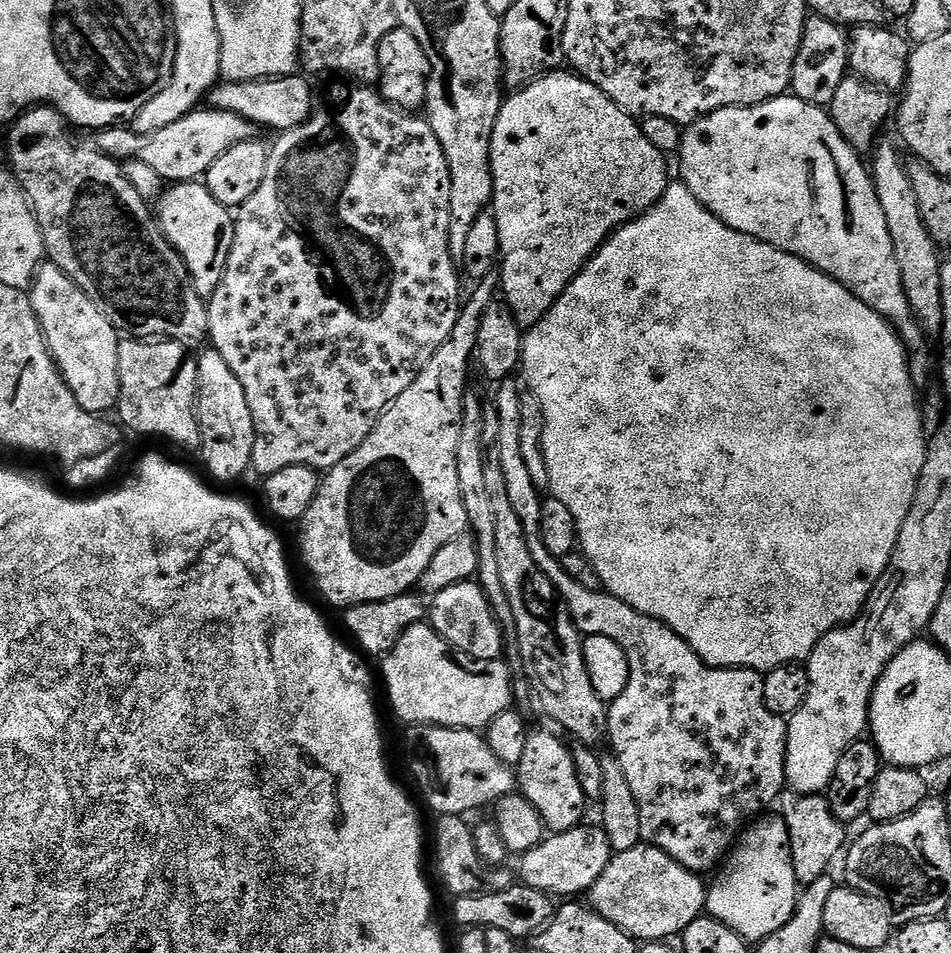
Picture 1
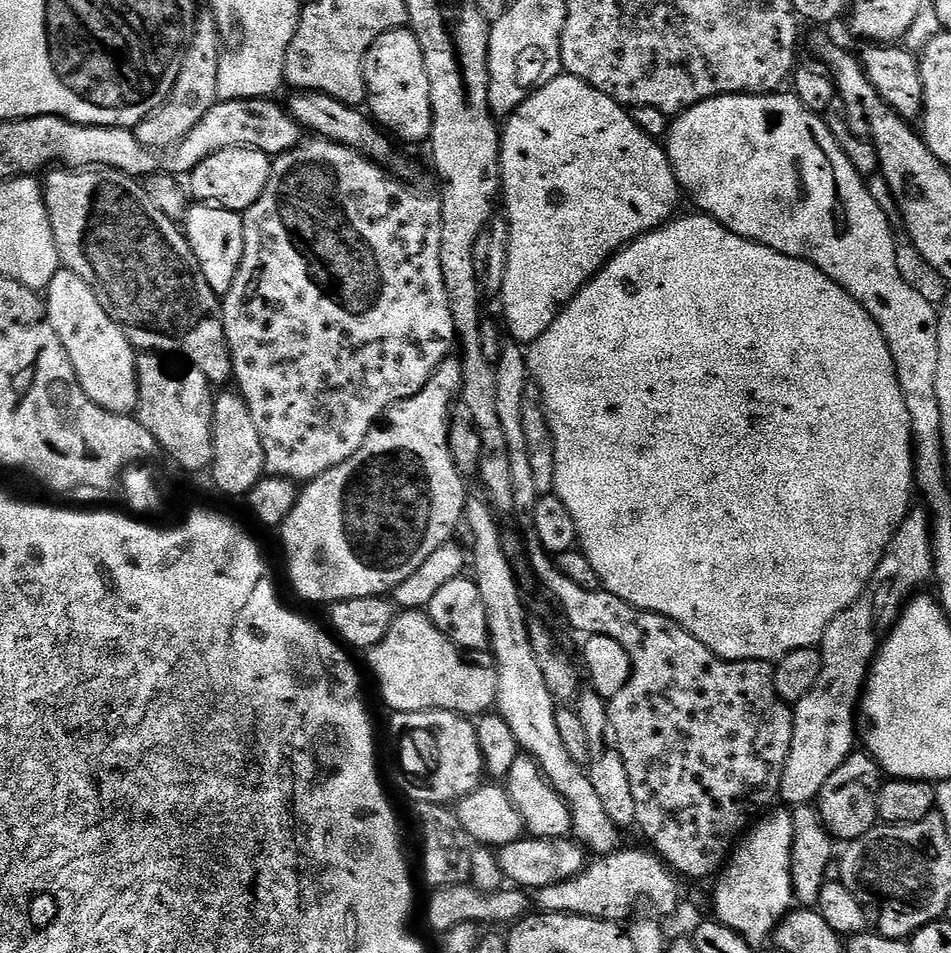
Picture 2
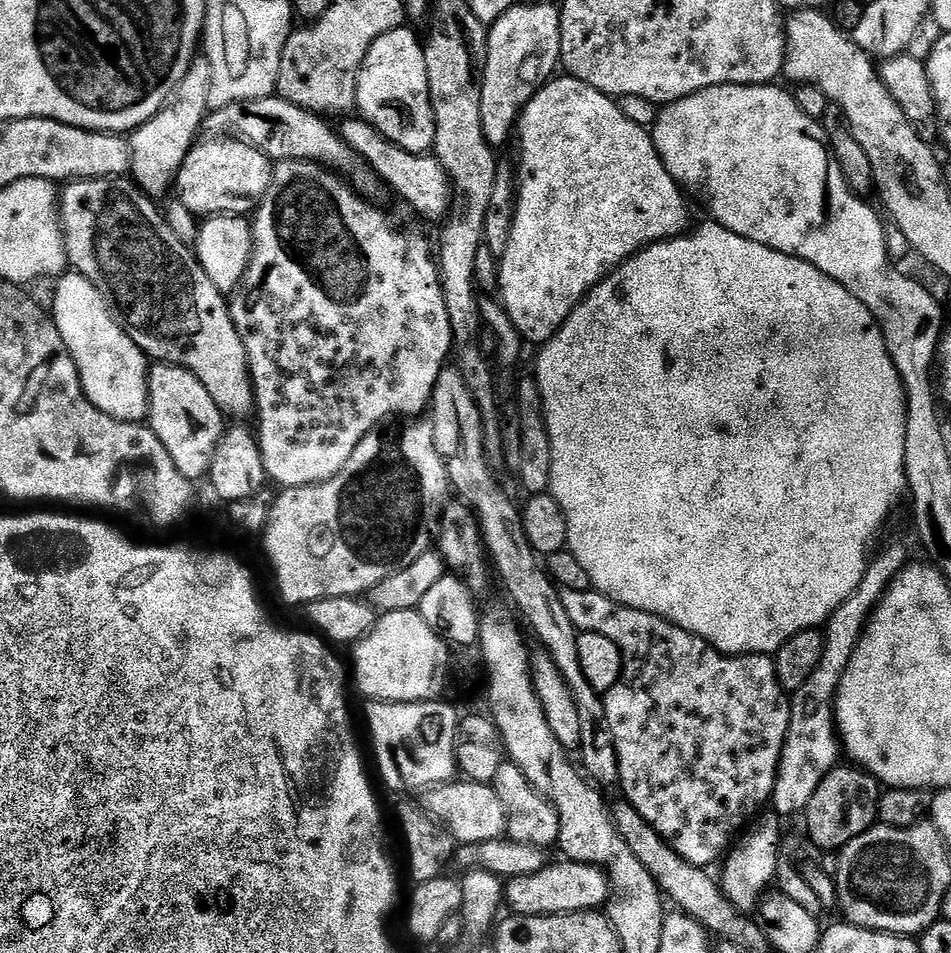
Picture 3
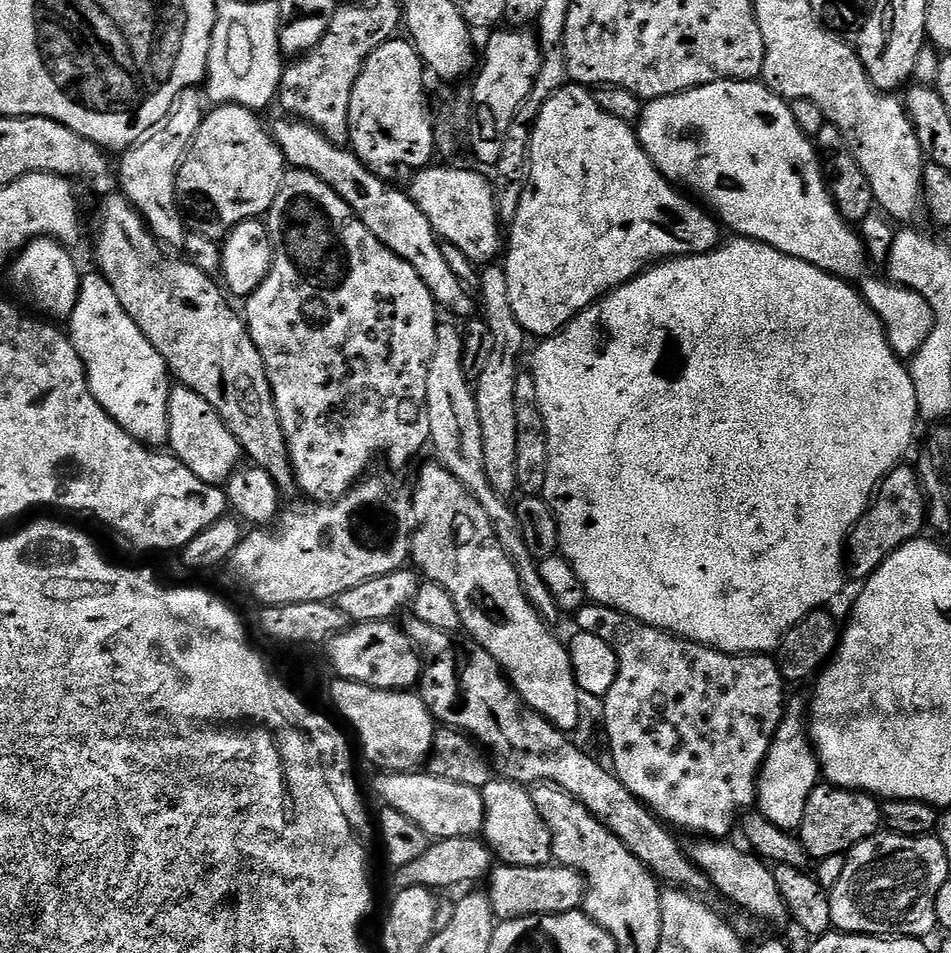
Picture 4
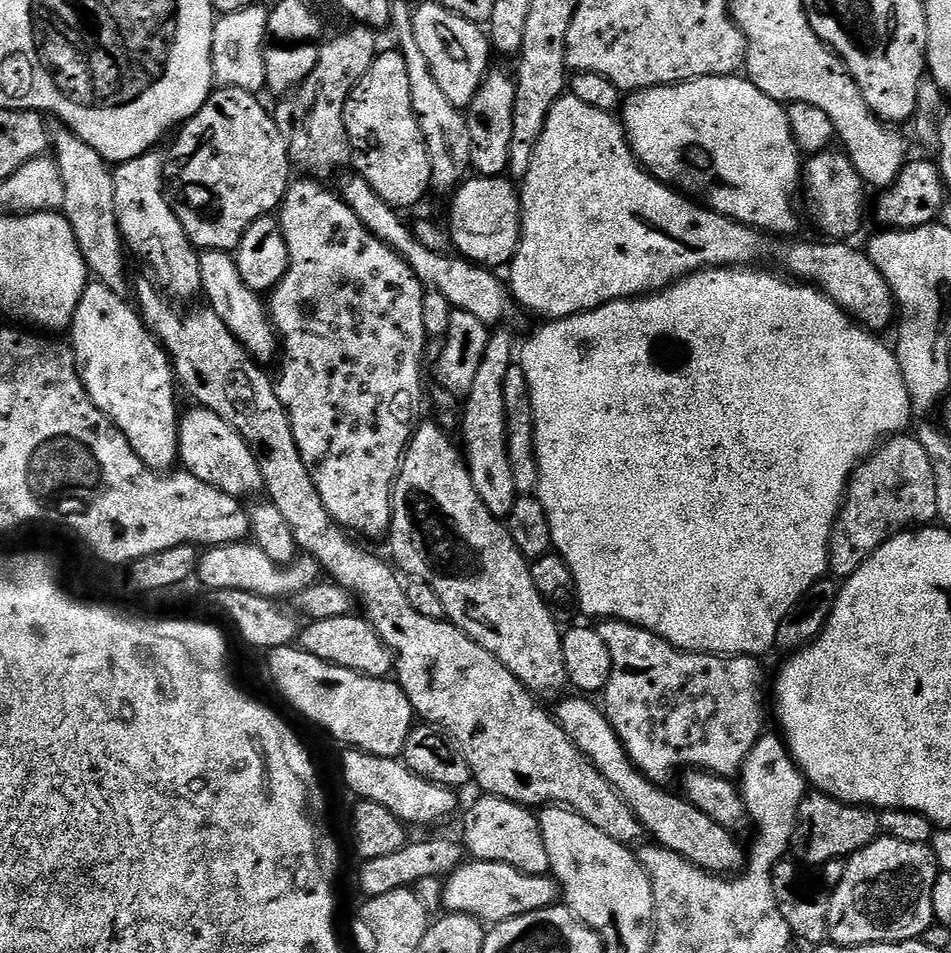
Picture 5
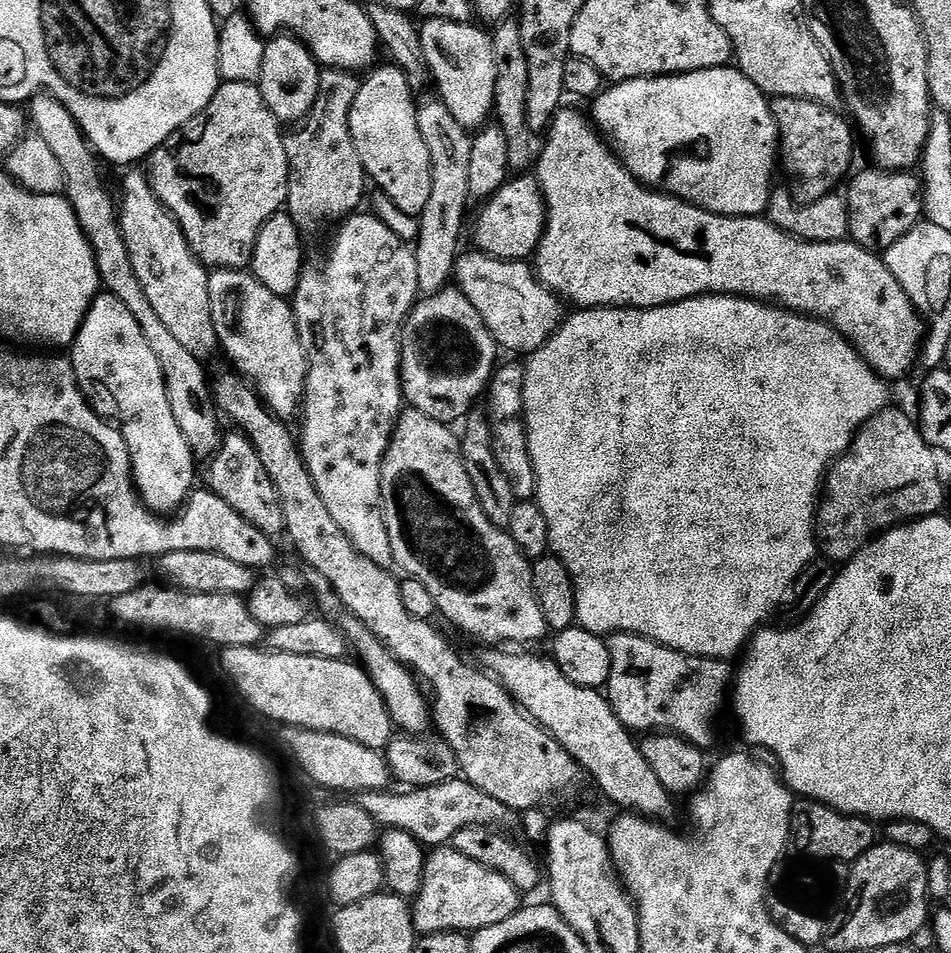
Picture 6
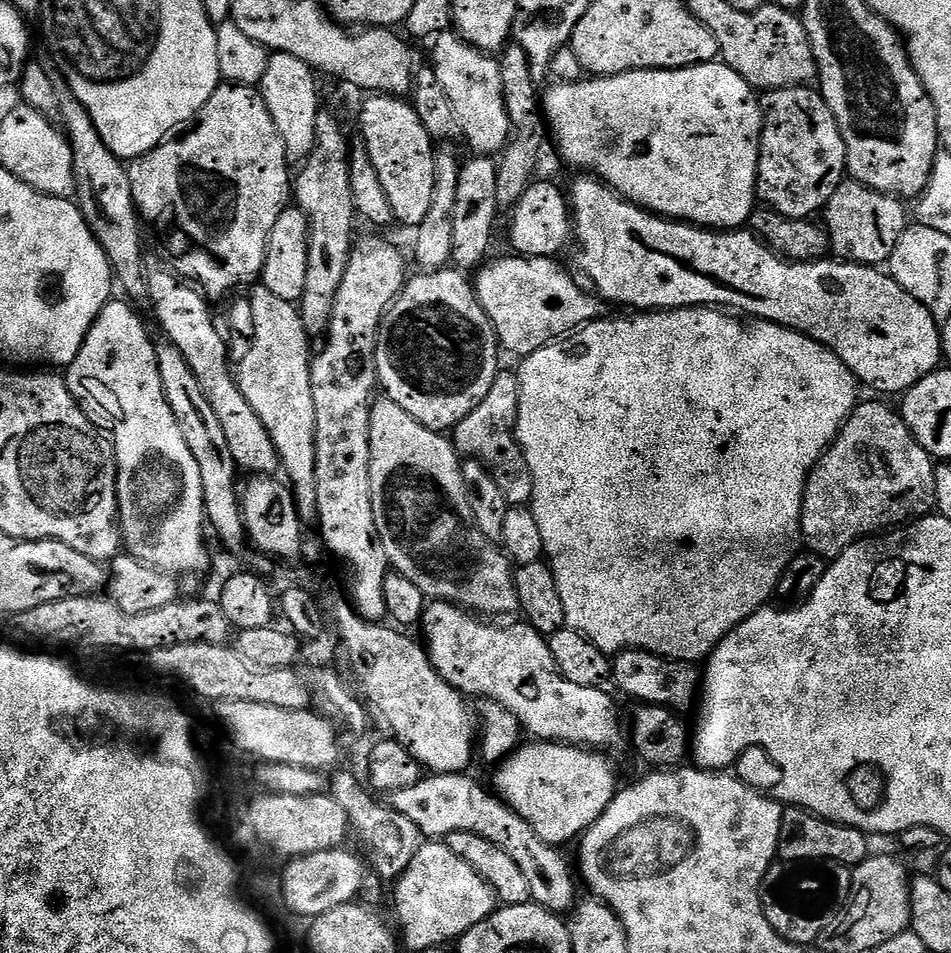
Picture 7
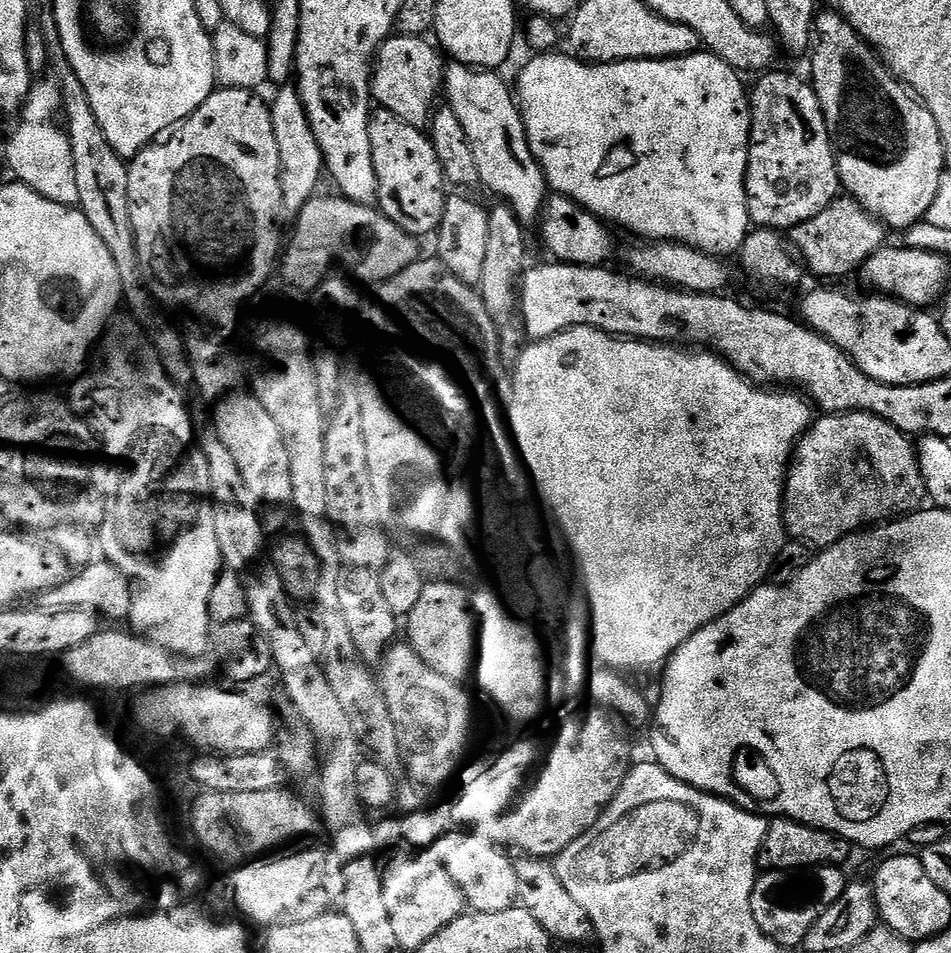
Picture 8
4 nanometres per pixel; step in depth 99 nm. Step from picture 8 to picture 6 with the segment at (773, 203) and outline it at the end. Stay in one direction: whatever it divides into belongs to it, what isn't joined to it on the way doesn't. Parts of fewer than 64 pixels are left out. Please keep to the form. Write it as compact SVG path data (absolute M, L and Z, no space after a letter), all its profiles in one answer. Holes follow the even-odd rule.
M777 96L771 101L771 105L776 129L780 135L778 160L782 165L782 172L792 179L790 192L795 203L809 204L829 195L835 189L832 187L849 175L848 167L852 164L853 125L843 115L840 117L839 111L813 100Z

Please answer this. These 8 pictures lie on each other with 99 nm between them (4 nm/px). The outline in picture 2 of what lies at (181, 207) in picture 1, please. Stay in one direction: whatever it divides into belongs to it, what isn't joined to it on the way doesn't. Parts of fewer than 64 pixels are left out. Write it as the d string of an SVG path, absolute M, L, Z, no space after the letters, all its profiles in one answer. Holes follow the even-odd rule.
M196 202L189 207L182 221L182 231L188 238L194 258L198 258L200 272L206 278L210 290L214 290L222 298L228 293L230 286L234 286L234 278L244 257L243 215Z

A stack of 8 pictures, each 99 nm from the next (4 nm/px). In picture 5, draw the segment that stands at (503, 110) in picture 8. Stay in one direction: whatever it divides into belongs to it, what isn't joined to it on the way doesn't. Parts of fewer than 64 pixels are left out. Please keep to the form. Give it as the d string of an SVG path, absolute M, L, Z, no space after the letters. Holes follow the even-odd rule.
M438 2L424 4L420 9L417 7L412 18L414 35L418 40L419 49L429 62L434 81L438 82L439 89L450 98L456 108L467 109L468 103L472 101L474 94L478 94L485 76L490 71L490 40L485 29L446 10Z

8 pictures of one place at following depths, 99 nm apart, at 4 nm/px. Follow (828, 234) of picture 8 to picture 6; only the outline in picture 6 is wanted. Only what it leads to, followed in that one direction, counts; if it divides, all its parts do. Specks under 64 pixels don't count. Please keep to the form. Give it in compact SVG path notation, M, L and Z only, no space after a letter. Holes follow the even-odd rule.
M908 170L875 171L860 172L847 181L848 235L853 244L880 254L884 249L894 246L902 234L921 223L924 214L924 186L919 175Z

